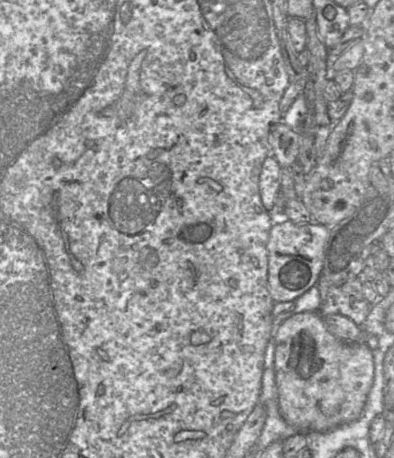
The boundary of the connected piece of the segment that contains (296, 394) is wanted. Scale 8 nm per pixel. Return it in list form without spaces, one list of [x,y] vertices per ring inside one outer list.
[[[300,312],[280,323],[274,330],[275,343],[274,370],[278,390],[279,410],[283,419],[300,432],[327,431],[357,420],[363,413],[368,394],[374,381],[373,353],[366,343],[349,343],[335,337],[326,327],[319,312]]]

